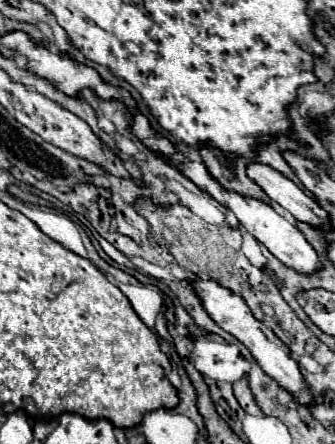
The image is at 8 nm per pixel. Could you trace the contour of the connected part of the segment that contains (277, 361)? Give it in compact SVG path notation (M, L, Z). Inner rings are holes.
M196 278L190 282L194 294L200 298L204 310L210 314L210 318L228 334L232 334L234 338L238 338L256 358L256 362L262 366L262 370L266 374L270 374L282 388L286 388L288 392L292 392L302 404L308 404L312 400L306 382L302 380L302 374L298 370L298 362L292 358L292 352L286 348L286 344L270 330L264 326L264 322L260 322L258 318L254 318L252 310L248 308L248 304L244 302L242 296L234 294L232 290L224 288L220 282L212 280L212 278Z

